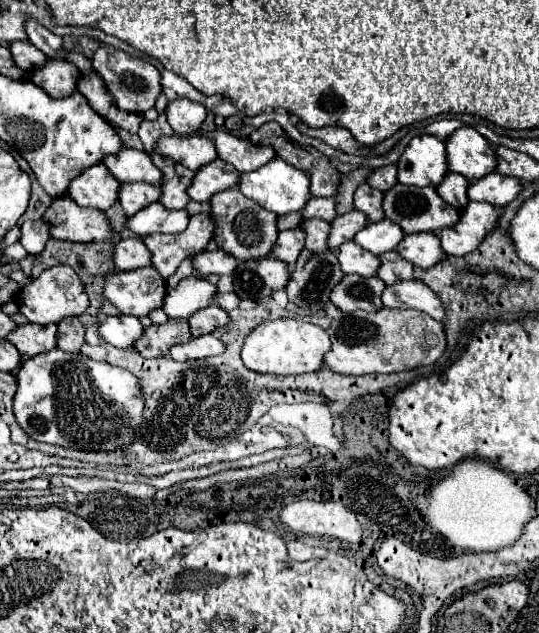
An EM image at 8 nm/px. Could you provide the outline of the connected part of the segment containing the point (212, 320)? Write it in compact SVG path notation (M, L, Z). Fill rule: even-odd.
M211 304L207 308L197 310L195 314L189 316L189 330L191 336L201 336L213 332L217 326L227 326L229 324L229 314L221 310L217 304Z

